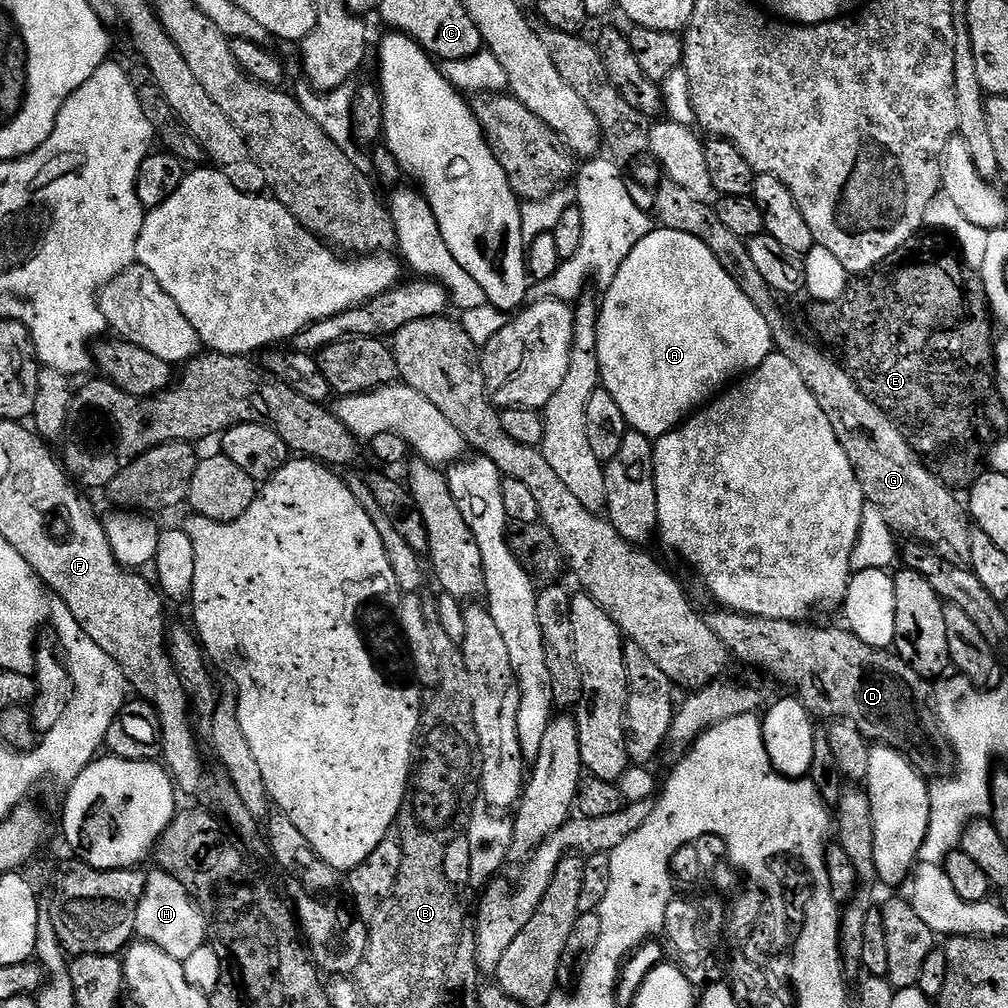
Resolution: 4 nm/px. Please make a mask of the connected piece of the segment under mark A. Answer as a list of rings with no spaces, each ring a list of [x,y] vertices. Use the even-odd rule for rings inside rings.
[[[653,227],[630,250],[603,296],[604,301],[598,304],[600,321],[596,327],[602,387],[614,394],[614,402],[622,409],[629,429],[649,438],[659,438],[680,427],[721,389],[753,372],[774,351],[766,318],[742,294],[736,278],[698,238],[678,230]]]

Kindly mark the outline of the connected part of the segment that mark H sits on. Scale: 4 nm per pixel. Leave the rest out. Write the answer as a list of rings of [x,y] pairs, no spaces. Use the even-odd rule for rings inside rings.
[[[152,870],[148,872],[146,890],[139,902],[135,920],[136,936],[165,950],[175,960],[183,961],[194,954],[194,950],[205,947],[210,936],[208,921],[204,912],[190,893],[171,876],[169,872]]]

